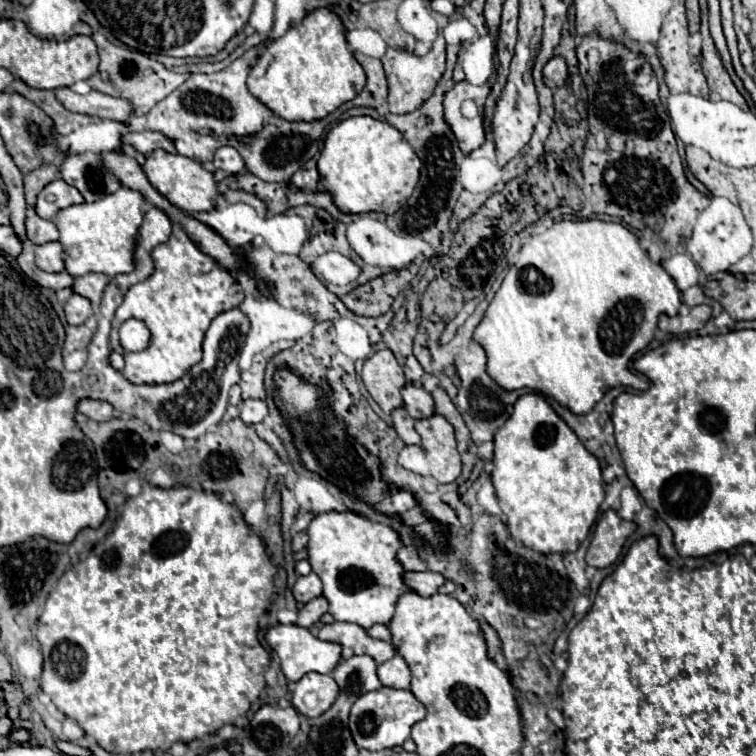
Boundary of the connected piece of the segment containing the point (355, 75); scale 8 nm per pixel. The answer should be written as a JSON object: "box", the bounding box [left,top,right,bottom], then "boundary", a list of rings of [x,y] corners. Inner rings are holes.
{"box":[246,9,366,121],"boundary":[[[314,9],[304,17],[302,23],[294,25],[292,29],[286,31],[286,35],[274,39],[266,47],[264,55],[252,67],[246,83],[248,83],[248,91],[278,117],[286,121],[316,121],[330,115],[342,103],[352,101],[364,89],[366,73],[362,65],[354,59],[354,53],[348,49],[346,29],[340,17],[330,9]]]}

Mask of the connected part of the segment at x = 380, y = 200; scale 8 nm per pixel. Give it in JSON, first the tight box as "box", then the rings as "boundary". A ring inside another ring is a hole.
{"box":[318,117,420,215],"boundary":[[[350,117],[334,125],[326,135],[318,171],[340,211],[382,211],[392,215],[412,195],[420,175],[420,159],[404,135],[392,125],[372,117]]]}

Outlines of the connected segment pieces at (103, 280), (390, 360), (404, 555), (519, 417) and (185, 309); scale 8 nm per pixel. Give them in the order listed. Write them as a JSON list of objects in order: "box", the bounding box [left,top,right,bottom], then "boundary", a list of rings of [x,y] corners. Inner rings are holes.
[{"box":[74,273,110,303],"boundary":[[[88,273],[82,277],[74,277],[74,293],[86,297],[90,303],[100,303],[102,295],[104,295],[104,287],[108,287],[110,277],[102,275],[102,273]]]},{"box":[362,351,404,415],"boundary":[[[376,351],[374,357],[364,363],[362,381],[366,385],[366,391],[384,413],[390,415],[394,409],[404,405],[400,395],[404,387],[404,373],[392,351]]]},{"box":[398,545,426,571],"boundary":[[[416,545],[402,547],[400,553],[398,553],[398,561],[402,563],[402,567],[404,567],[406,571],[424,571],[424,569],[426,569],[426,561],[424,561],[422,555],[418,553]]]},{"box":[492,393,604,553],"boundary":[[[540,393],[522,395],[510,419],[496,431],[492,483],[512,537],[540,553],[576,551],[604,501],[598,459]]]},{"box":[110,223,242,385],"boundary":[[[174,223],[172,225],[172,235],[170,239],[162,245],[162,247],[156,247],[152,251],[152,259],[154,259],[154,265],[156,265],[156,271],[132,285],[120,305],[120,309],[116,309],[116,315],[112,319],[112,333],[110,333],[110,343],[112,343],[112,349],[116,353],[120,353],[126,361],[126,367],[122,369],[122,375],[130,381],[130,383],[136,383],[136,385],[162,385],[162,383],[172,383],[172,381],[178,381],[182,379],[200,359],[202,359],[202,341],[204,341],[204,333],[210,325],[210,321],[222,313],[222,311],[228,311],[232,307],[238,307],[242,303],[240,295],[238,293],[232,293],[232,289],[238,289],[236,285],[236,279],[230,271],[226,271],[224,267],[220,267],[210,255],[206,255],[204,251],[200,251],[194,241],[186,235],[186,231],[182,229],[180,223]],[[130,317],[134,319],[140,319],[146,323],[146,327],[150,329],[150,345],[142,351],[126,351],[120,347],[118,343],[118,329],[124,321],[128,321]]]}]

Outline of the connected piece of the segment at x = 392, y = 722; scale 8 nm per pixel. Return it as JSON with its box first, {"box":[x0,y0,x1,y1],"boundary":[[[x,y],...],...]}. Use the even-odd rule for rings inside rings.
{"box":[350,687,426,751],"boundary":[[[380,687],[378,691],[370,691],[360,695],[350,709],[350,733],[358,749],[380,751],[388,747],[400,747],[408,737],[414,723],[426,717],[426,707],[414,697],[408,689]]]}

